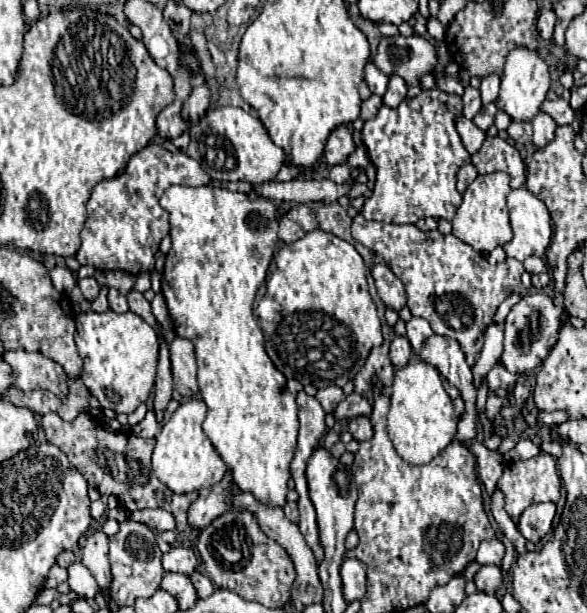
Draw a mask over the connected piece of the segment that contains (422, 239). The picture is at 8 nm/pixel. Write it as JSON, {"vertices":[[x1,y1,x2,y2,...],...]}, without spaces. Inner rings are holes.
{"vertices":[[358,213,352,219,352,237,384,259,392,273,404,283,412,315,426,319,434,333,456,339,470,367,480,357,484,331,492,323,492,315,498,305,512,293,522,297,528,293,520,281,520,275,524,273,520,261,506,259,492,265,484,255,474,251,470,245,464,245,454,235,420,231,412,223,394,225,368,221]]}

